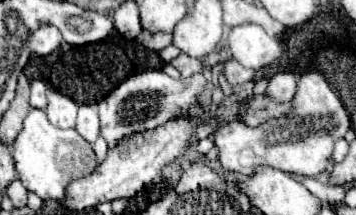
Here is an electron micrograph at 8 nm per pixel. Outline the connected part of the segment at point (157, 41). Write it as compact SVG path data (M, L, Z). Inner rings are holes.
M141 32L141 44L147 48L147 50L153 50L153 52L159 52L163 50L165 46L171 44L173 36L169 34L151 34L151 32Z

